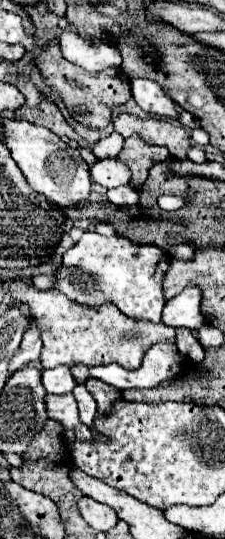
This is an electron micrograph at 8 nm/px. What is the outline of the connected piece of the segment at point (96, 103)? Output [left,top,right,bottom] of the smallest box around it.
[36,41,132,129]

